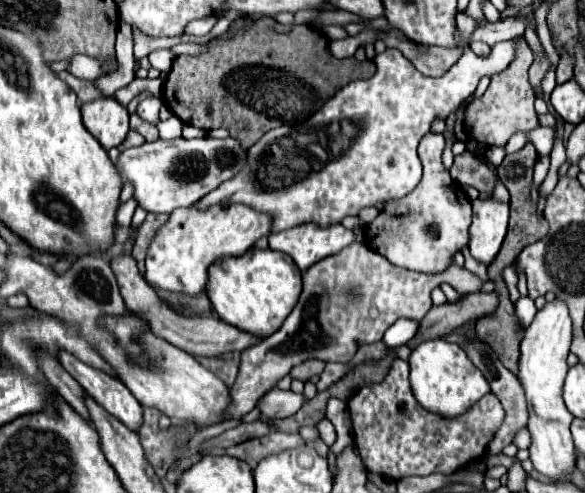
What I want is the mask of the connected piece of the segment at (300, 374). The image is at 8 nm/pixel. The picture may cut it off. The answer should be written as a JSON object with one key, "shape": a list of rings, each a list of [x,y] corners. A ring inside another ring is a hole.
{"shape":[[[312,358],[312,360],[306,360],[306,362],[298,364],[298,366],[294,366],[294,368],[290,370],[290,376],[306,382],[308,378],[312,378],[312,376],[316,376],[316,374],[322,374],[324,366],[326,366],[326,362]]]}

